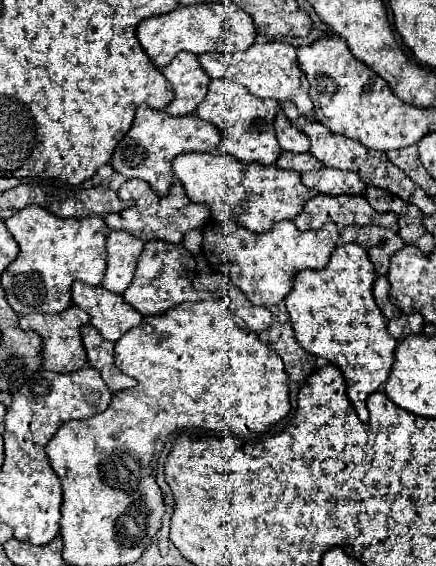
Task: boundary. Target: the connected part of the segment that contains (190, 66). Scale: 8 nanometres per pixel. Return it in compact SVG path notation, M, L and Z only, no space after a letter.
M179 52L171 64L163 68L163 76L173 84L175 98L165 108L171 116L185 116L191 114L207 94L211 78L201 68L195 54Z

